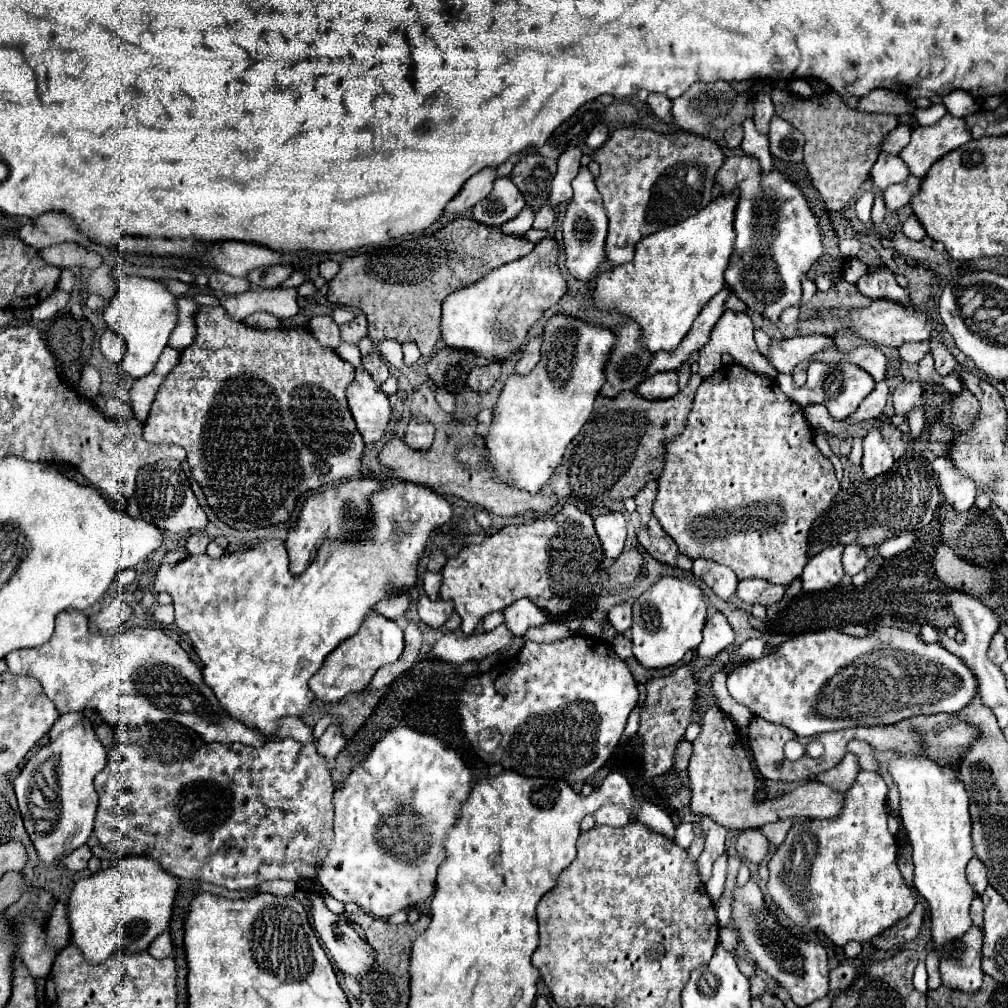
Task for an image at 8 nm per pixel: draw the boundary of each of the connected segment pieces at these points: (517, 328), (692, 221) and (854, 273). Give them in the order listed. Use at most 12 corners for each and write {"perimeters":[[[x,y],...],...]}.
{"perimeters":[[[558,242],[442,302],[444,346],[510,360],[568,292]],[[736,192],[596,278],[598,310],[674,350],[724,288]],[[856,258],[848,260],[844,280],[856,284],[868,266]]]}

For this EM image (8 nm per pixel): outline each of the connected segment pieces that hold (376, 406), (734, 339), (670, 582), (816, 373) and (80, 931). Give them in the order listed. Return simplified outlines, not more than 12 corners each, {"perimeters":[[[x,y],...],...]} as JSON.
{"perimeters":[[[364,368],[346,400],[364,442],[384,436],[392,408]],[[726,310],[710,344],[700,350],[702,378],[720,368],[728,352],[736,364],[776,378],[758,352],[746,312]],[[664,576],[638,600],[634,656],[674,666],[698,648],[706,604]],[[812,362],[798,402],[824,404],[844,422],[872,392],[854,364]],[[146,856],[78,880],[72,942],[90,964],[146,950],[178,876]]]}

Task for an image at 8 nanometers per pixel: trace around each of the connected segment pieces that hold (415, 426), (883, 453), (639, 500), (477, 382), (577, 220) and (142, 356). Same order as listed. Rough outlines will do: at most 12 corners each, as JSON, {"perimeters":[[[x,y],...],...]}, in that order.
{"perimeters":[[[410,418],[404,442],[428,450],[434,426],[424,418]],[[876,428],[864,438],[862,470],[876,478],[894,456]],[[656,482],[642,488],[634,500],[640,524],[652,516],[652,502],[658,494]],[[500,364],[476,366],[466,384],[474,392],[488,392],[500,378]],[[582,168],[562,224],[566,268],[590,280],[604,262],[608,216]],[[126,276],[104,310],[132,378],[152,372],[178,320],[162,282]]]}

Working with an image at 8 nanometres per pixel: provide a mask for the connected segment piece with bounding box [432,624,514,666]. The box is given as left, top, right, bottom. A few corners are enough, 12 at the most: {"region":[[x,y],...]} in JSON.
{"region":[[500,624],[478,636],[446,632],[432,654],[462,666],[510,646]]}

